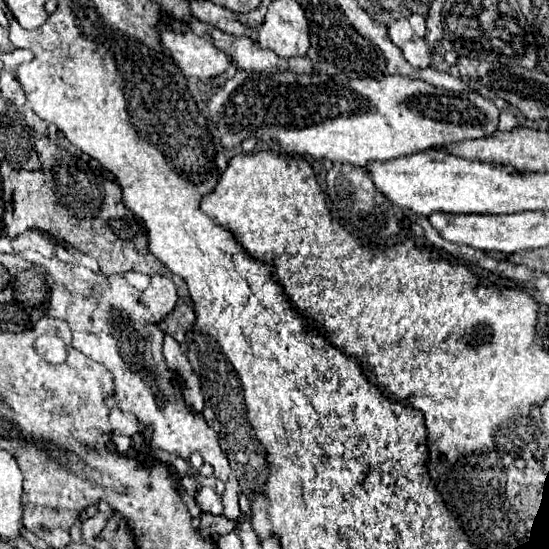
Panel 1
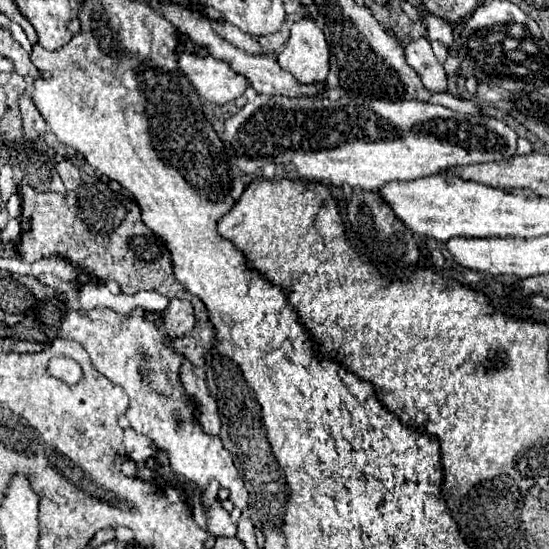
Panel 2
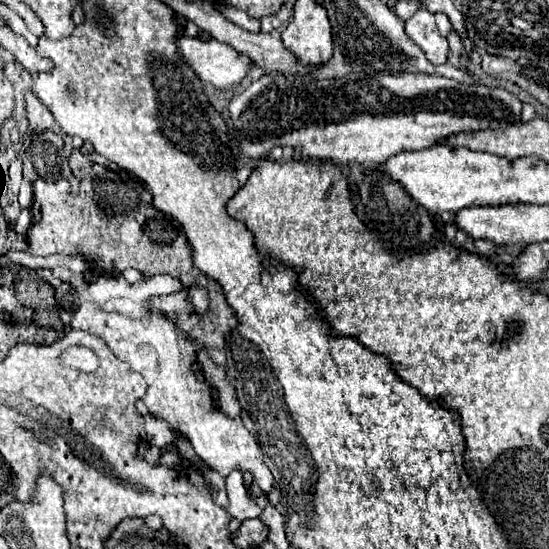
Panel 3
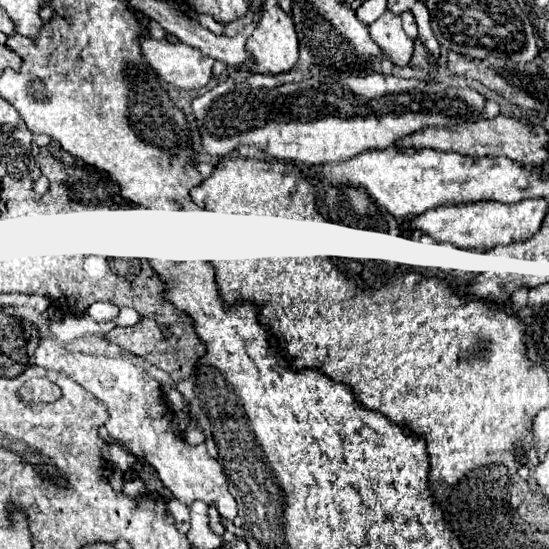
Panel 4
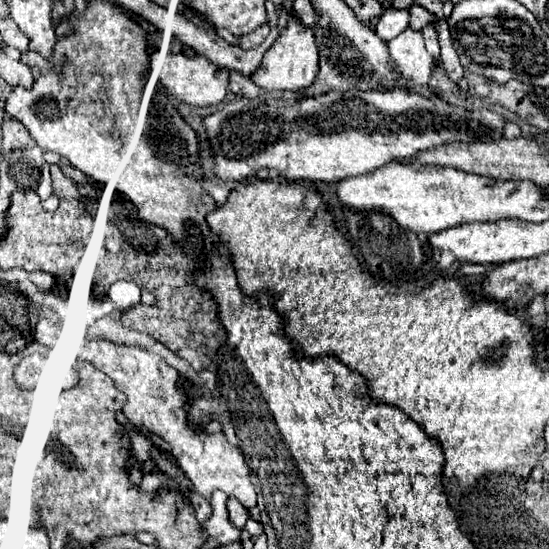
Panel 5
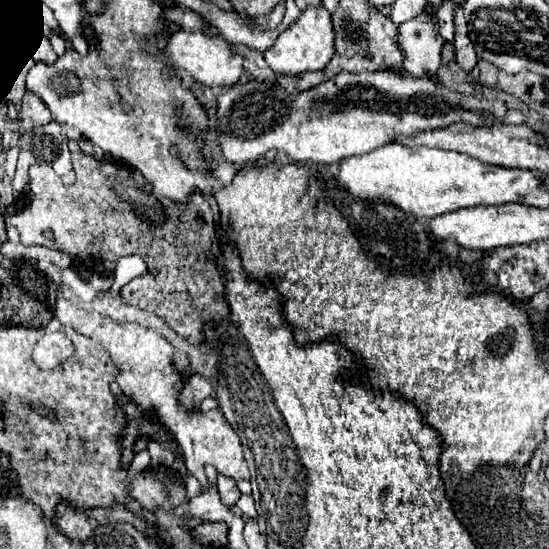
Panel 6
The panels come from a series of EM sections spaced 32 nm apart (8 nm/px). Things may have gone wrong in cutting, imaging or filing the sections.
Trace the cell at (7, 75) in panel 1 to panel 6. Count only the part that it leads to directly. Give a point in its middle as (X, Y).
(34, 113)

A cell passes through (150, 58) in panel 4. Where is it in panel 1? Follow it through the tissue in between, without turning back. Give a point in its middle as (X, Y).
(199, 59)

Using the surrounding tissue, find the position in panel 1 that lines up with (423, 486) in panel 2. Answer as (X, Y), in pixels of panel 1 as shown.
(406, 462)

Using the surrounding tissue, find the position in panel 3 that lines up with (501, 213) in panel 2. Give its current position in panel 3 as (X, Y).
(511, 180)

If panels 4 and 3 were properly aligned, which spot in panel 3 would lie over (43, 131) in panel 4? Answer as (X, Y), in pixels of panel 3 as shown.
(77, 136)

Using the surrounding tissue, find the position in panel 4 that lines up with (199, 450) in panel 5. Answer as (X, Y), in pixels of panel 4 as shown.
(177, 461)

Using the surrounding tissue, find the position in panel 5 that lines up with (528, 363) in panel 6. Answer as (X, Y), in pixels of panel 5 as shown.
(522, 373)

